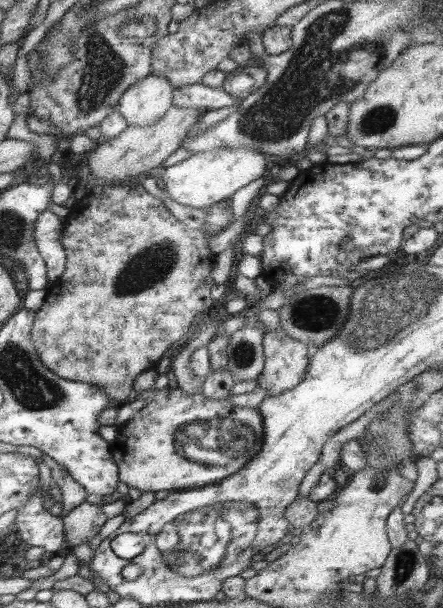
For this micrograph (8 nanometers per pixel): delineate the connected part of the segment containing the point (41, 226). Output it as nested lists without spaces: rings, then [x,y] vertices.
[[[46,209],[35,222],[34,238],[37,251],[42,255],[47,268],[49,281],[58,279],[65,271],[68,262],[66,251],[61,245],[63,223],[59,216]]]

